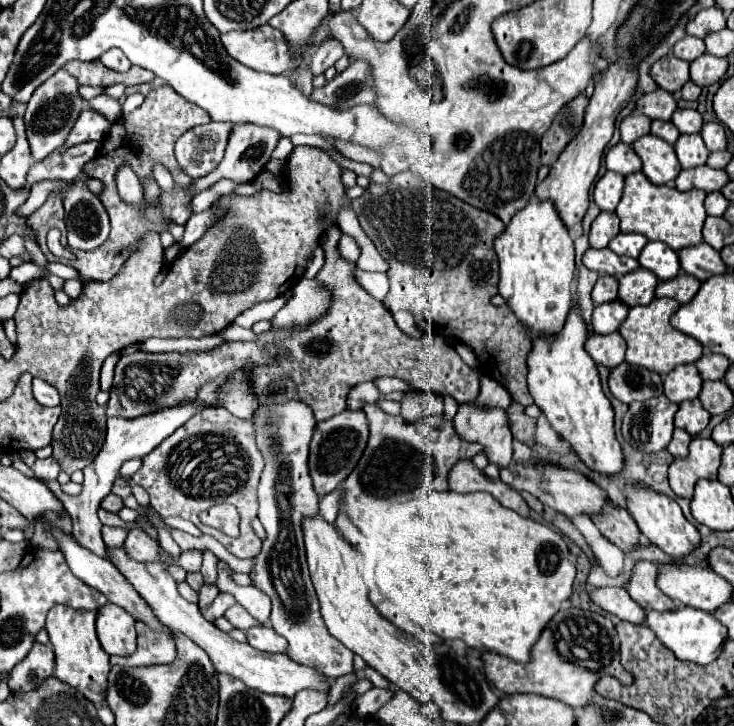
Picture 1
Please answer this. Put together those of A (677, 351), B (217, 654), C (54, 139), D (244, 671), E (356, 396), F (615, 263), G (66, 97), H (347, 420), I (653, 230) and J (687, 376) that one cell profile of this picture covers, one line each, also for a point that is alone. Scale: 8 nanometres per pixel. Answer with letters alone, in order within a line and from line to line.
A
B D
C G
E
F
H
I
J

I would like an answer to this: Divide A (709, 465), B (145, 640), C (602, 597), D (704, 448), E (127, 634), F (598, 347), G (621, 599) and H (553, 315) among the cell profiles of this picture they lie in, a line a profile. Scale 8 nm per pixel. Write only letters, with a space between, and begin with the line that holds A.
A D
B
C G
E
F
H

